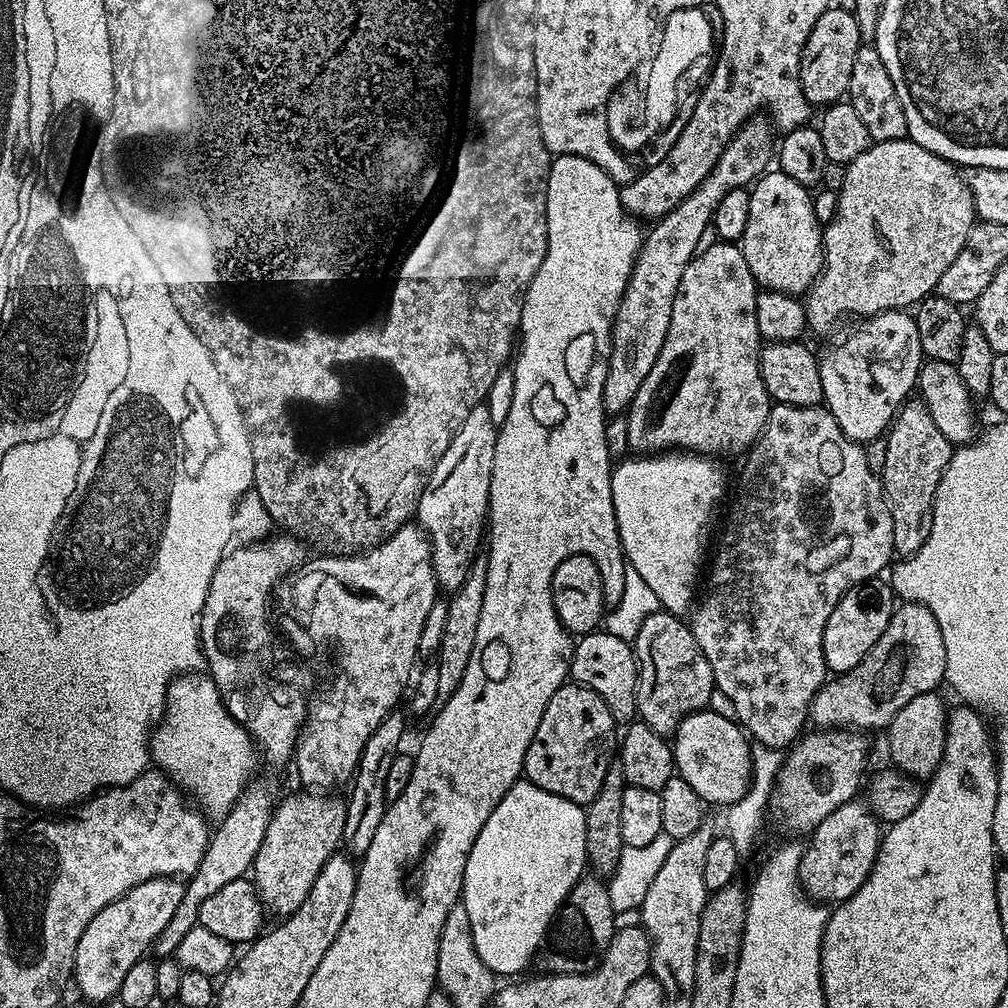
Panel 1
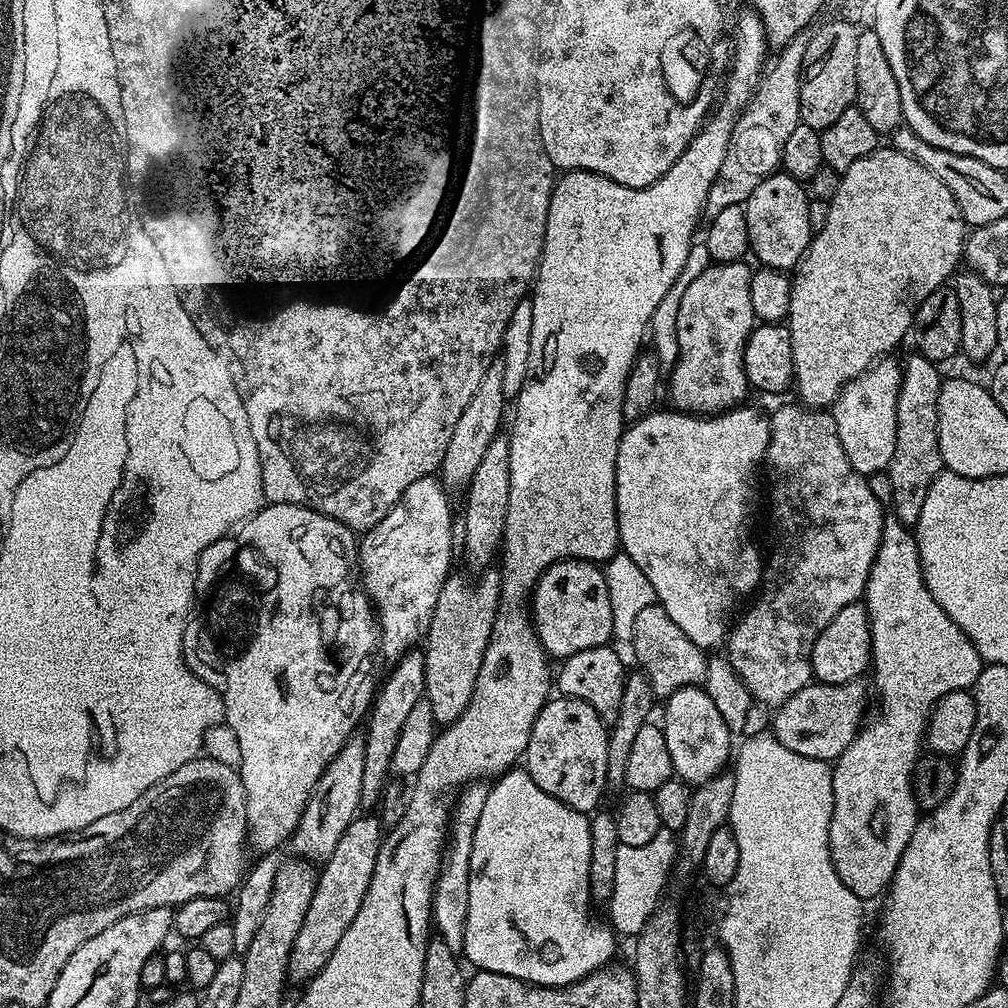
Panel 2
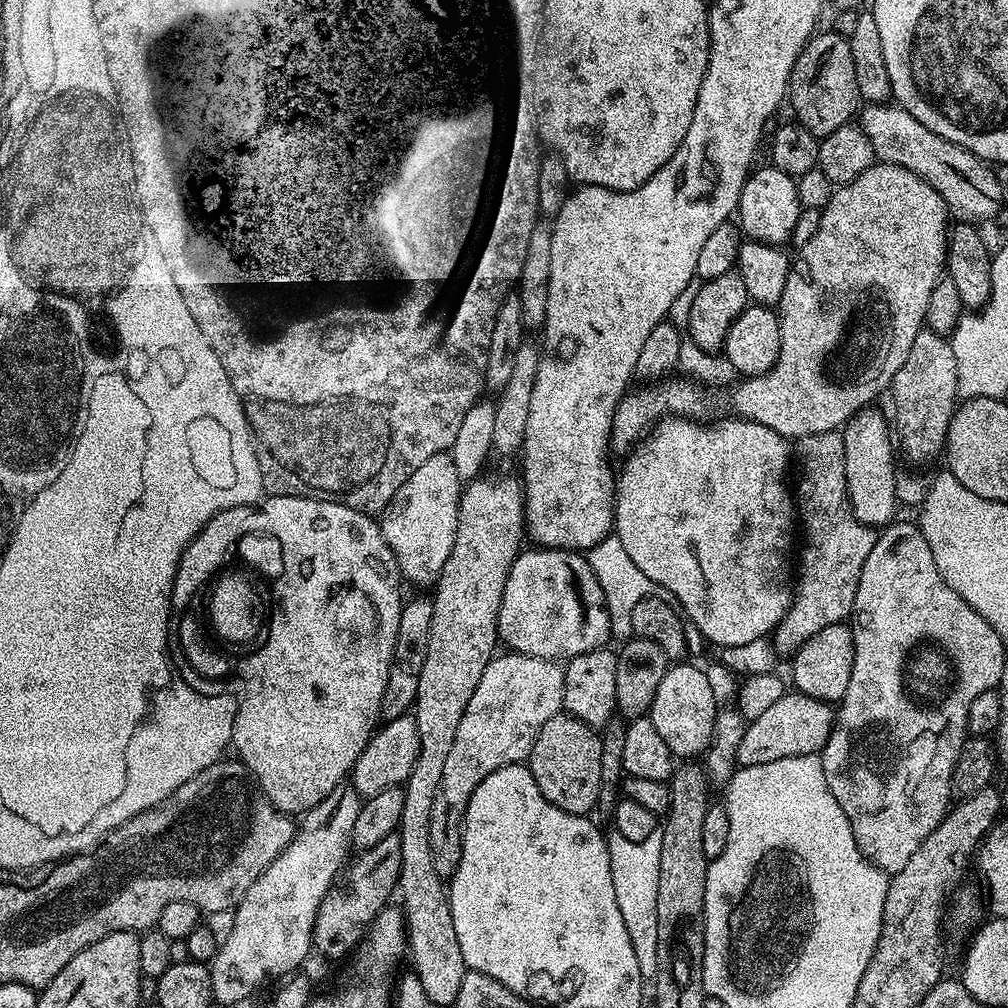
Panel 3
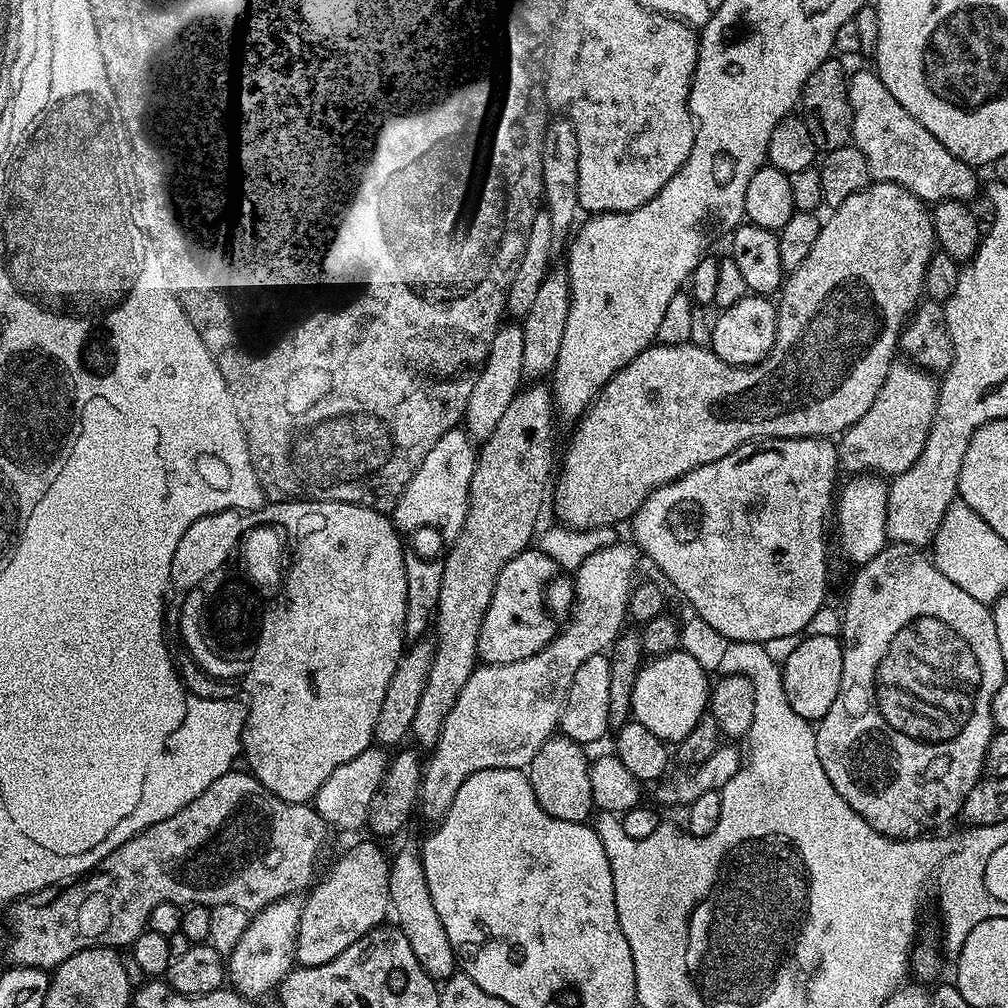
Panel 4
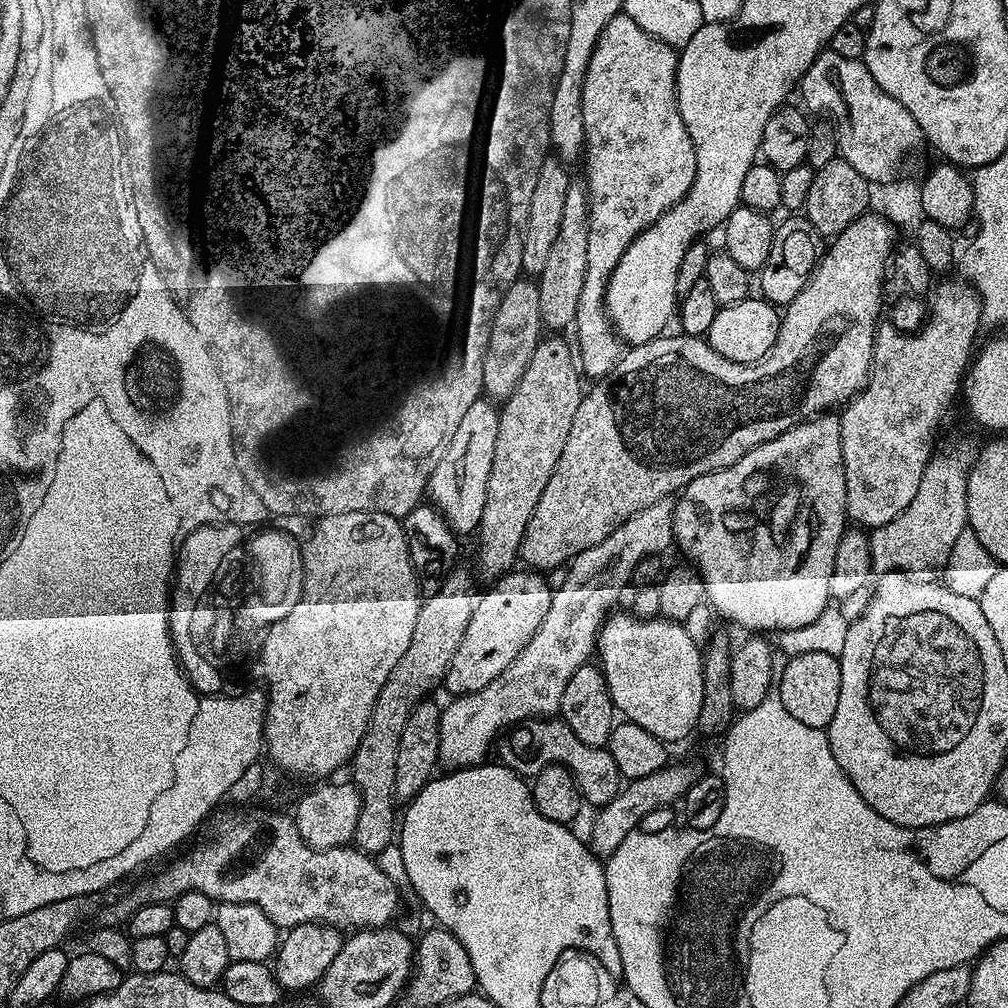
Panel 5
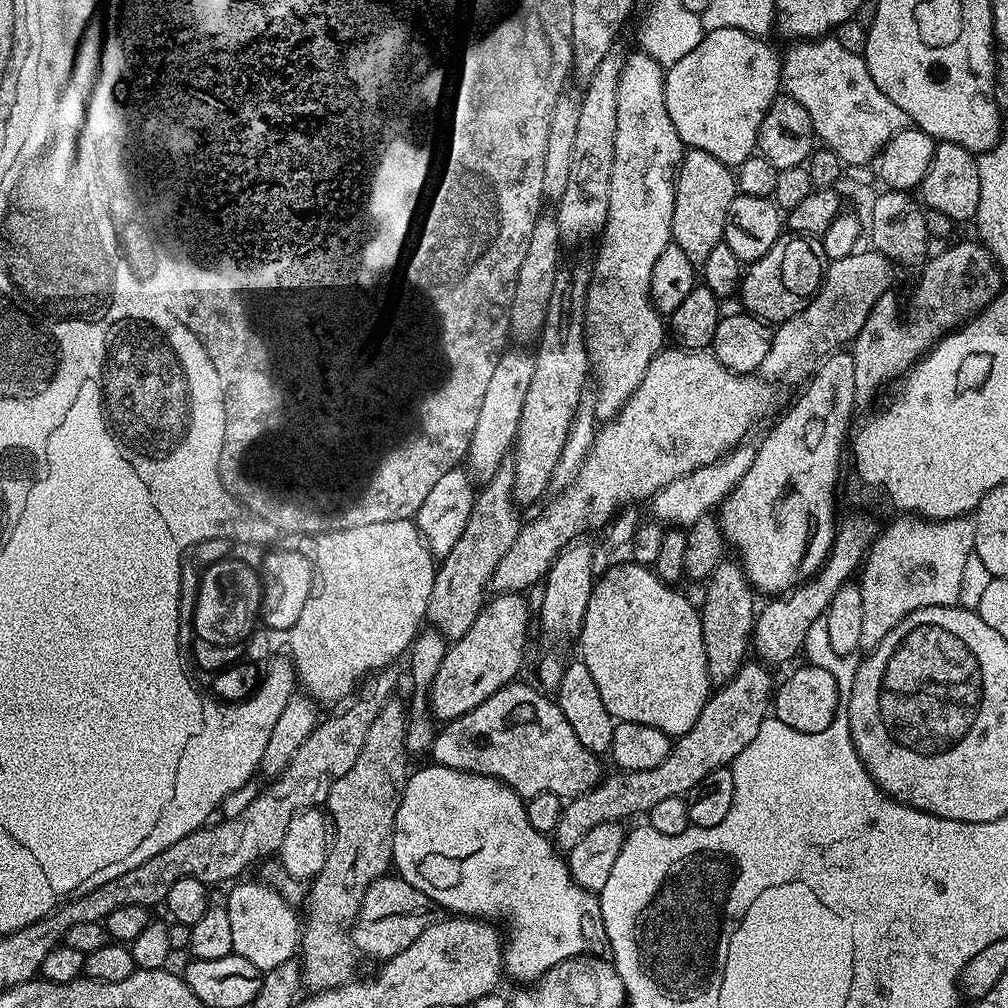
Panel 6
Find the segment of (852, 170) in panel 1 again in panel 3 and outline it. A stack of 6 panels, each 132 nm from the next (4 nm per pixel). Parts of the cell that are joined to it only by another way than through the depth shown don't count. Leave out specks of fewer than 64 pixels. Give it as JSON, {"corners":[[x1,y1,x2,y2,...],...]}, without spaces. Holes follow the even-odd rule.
{"corners":[[874,163,869,166,854,182,839,185,833,191,830,202,820,214,820,229,806,246,798,249,800,260,791,261,788,277,786,278,786,290,782,290,782,298,778,305,780,318,780,353,770,371,760,376,750,376,741,379,731,389,728,396,728,404,732,407,731,415,741,420,753,420,762,426,770,426,778,434,785,438,803,438,822,434,823,432,834,432,843,429,844,425,861,412,863,408,869,407,880,395,887,393,892,387,894,374,902,370,902,362,906,362,906,354,910,354,910,346,914,346,914,338,918,338,921,328,925,327,924,315,926,305,930,302,930,290,945,275,946,261,948,259,948,233,950,231,950,217,946,202,918,174,910,170,902,170,902,166,893,164]]}

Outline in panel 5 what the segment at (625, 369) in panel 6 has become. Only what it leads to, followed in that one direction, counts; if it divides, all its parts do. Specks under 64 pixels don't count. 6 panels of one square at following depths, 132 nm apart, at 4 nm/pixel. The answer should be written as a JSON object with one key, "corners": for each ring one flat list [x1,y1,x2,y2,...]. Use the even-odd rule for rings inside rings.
{"corners":[[623,14,604,27,588,63,582,94,582,118,586,122,584,178,588,185,590,243,586,249,586,282,582,282,574,325,578,364,585,377,607,376,619,364,622,355,622,341,604,306,608,279,629,246,688,193,696,177,696,147,686,130,686,122,682,122,676,97,677,63,678,52,673,45,646,34,634,18]]}

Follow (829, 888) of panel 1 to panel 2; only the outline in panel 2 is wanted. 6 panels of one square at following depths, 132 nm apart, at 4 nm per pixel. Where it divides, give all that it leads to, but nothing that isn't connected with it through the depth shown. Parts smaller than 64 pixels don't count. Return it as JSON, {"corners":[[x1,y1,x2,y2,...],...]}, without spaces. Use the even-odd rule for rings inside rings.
{"corners":[[888,514,884,517,884,525,882,526,882,542,878,546,878,554,872,563,872,569,868,575,868,581,864,587,862,603,868,609,868,621,870,622,870,638,872,639,872,662,870,665,870,677,876,683,876,692,880,695,880,709,871,716,870,719,861,727,860,733,854,738,854,742,850,742,850,746,846,746,846,750,842,750,842,754,831,765,832,769,832,785,834,786,834,810,830,818,830,830,828,831,828,845,830,846,830,854,832,855,832,865,838,874,838,878,842,878,842,882,846,887,857,896,861,902,869,902,876,895,883,893,891,884,898,862,902,858,902,854,906,850,906,846,910,842,910,834,914,834,916,829,916,821,918,819,918,805,916,802,916,791,912,789,912,773,915,772,917,764,922,759,920,747,923,749,926,744,926,733,928,730,928,720,932,716,932,709,936,703,946,694,951,692,963,692,971,689,976,683,978,674,982,667,982,661,978,650,974,646,974,642,970,642,970,638,963,630,946,614,946,610,942,610,942,606,938,606,938,602,934,598,934,594,930,594,930,590,924,584,924,575,922,574,922,566,920,565,920,555,918,554,918,546,916,545,916,533,909,525,903,524,901,520,894,514]]}

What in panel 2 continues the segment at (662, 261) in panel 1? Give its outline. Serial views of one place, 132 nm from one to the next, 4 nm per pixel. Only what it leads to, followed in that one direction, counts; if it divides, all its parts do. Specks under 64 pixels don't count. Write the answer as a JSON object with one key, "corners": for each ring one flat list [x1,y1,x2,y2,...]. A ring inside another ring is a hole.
{"corners":[[800,32,785,48,775,53,776,61,767,65,760,77,760,85,752,93,750,102,736,120,734,130,730,134,730,142,726,150,726,158,722,162,722,170,714,178,710,186,708,201,704,203,704,212,715,214,728,204,743,205,758,190,758,182,773,175,781,167,782,146,786,146,786,138,800,122,800,71,802,58,806,54,809,33]]}

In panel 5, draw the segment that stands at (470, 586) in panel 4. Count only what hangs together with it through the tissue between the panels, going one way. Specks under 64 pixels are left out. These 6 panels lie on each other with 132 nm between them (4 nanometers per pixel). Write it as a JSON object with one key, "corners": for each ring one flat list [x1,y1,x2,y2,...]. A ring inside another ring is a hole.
{"corners":[[548,334,541,339,526,366,526,374,522,374,518,386,514,386,514,390,499,409,494,466,490,466,486,506,482,506,482,520,478,529,480,541,476,544,476,564,488,582,503,576,515,565,512,563,517,563,520,543,526,534,530,514,534,514,534,506,538,506,538,498,542,498,542,490,546,490,546,482,550,482,550,474,554,474,554,466,558,466,558,454,562,454,562,446,566,446,566,438,570,435,570,425,574,423,574,414,578,414,582,395,582,372,578,367,573,345,569,341,568,345,564,338,560,334]]}

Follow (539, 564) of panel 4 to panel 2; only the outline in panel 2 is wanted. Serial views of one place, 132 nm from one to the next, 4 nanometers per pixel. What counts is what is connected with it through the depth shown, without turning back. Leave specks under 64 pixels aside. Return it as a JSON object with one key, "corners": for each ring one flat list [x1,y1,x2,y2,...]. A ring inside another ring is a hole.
{"corners":[[560,560,557,564,551,564,536,579,536,587,530,593,530,619,541,646,552,658,573,656,582,650,608,644,613,639,614,614,610,614,610,590,606,590,603,571,586,560]]}

